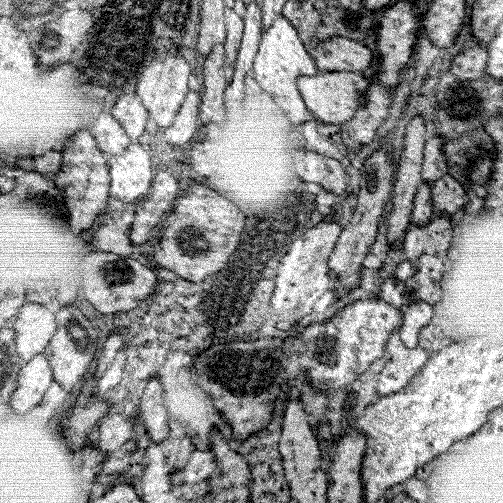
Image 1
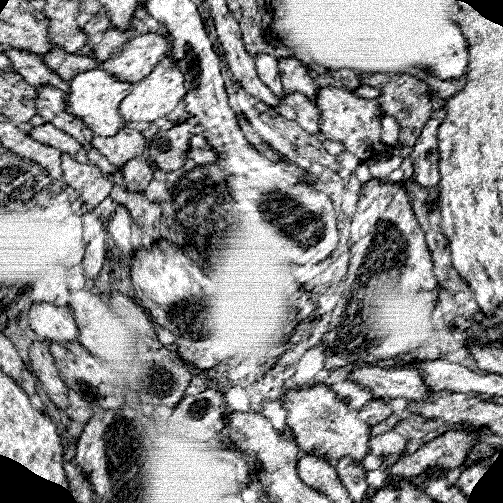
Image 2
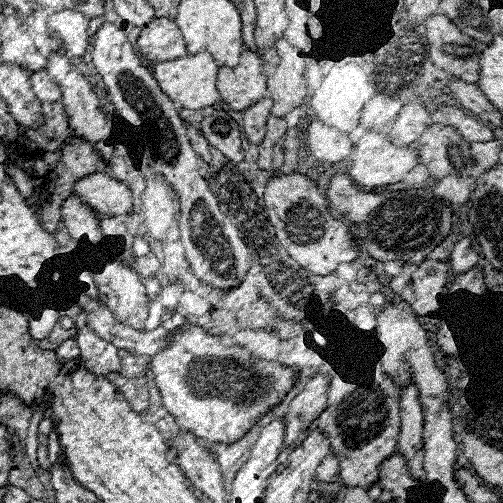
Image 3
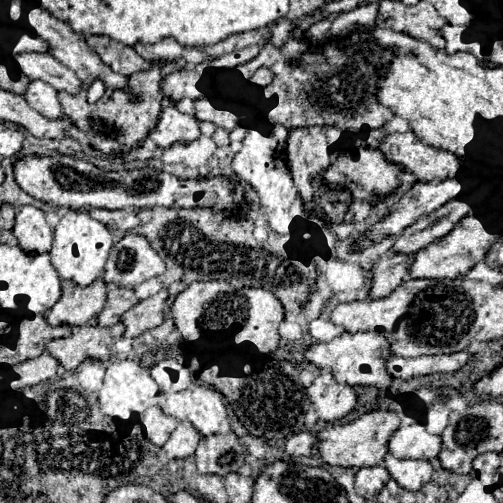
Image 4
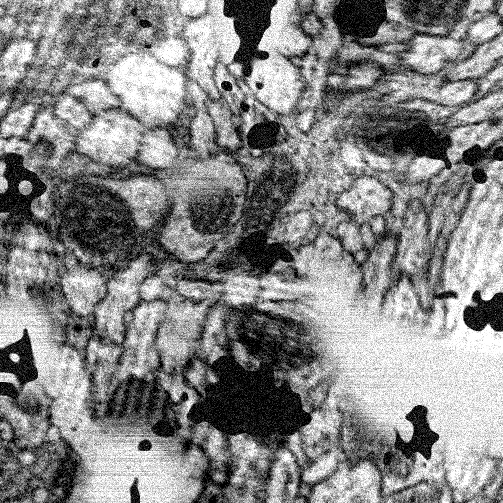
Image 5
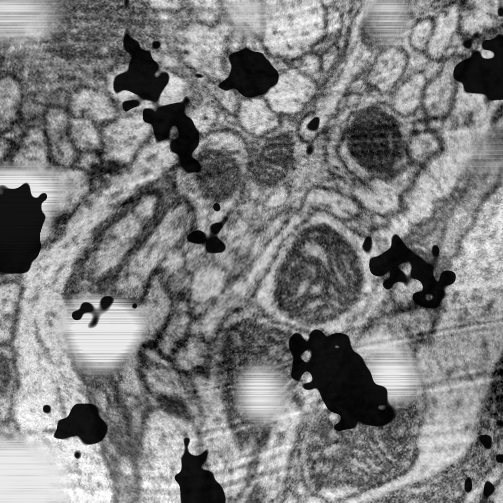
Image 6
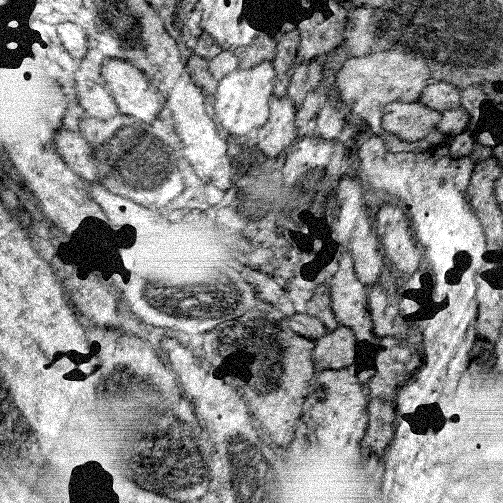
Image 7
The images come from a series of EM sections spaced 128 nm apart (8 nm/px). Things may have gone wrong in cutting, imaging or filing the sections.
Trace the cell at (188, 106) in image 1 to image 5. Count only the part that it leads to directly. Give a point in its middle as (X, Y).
(160, 149)

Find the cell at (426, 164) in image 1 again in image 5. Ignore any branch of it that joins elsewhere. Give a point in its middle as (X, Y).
(366, 198)

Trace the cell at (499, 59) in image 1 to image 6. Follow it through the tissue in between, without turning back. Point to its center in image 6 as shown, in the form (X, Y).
(420, 149)

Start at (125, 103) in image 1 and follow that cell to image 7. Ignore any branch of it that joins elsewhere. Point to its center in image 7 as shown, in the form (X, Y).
(442, 96)

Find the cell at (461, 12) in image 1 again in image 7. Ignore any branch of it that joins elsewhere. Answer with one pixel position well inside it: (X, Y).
(129, 87)

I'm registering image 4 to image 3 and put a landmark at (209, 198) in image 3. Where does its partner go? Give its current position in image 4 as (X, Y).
(195, 210)

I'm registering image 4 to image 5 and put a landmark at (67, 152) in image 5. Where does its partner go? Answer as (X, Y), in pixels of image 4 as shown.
(226, 440)

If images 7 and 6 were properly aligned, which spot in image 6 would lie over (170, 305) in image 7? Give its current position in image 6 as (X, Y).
(333, 305)

